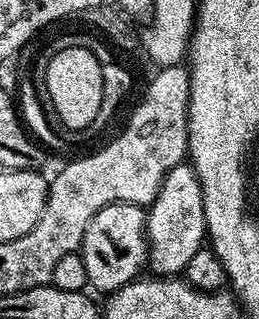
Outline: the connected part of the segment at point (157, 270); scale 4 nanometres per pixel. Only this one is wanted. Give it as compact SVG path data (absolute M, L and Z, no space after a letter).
M188 162L180 163L167 173L161 191L148 204L143 234L147 240L147 267L157 277L180 276L187 261L202 250L207 239L203 193L197 174Z

